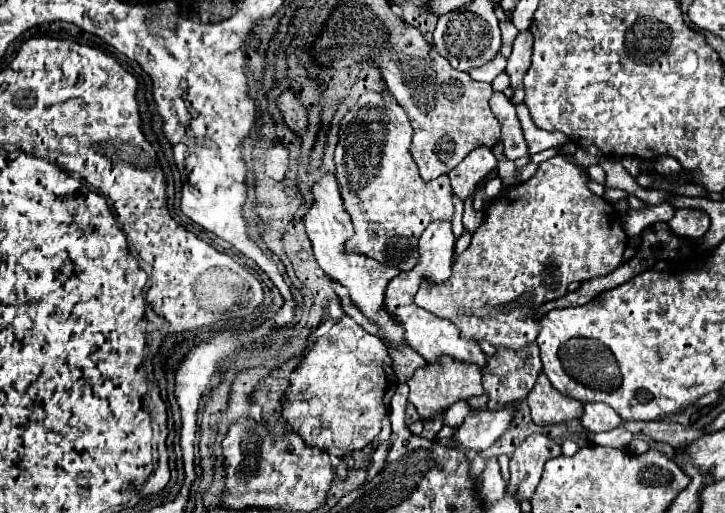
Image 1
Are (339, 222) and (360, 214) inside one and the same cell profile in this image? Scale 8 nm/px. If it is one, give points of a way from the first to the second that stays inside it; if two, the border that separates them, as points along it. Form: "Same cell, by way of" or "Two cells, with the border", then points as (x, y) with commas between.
Two cells, with the border (342, 201), (345, 212), (350, 216), (354, 230), (354, 234), (350, 235), (350, 238), (346, 239), (346, 241)

